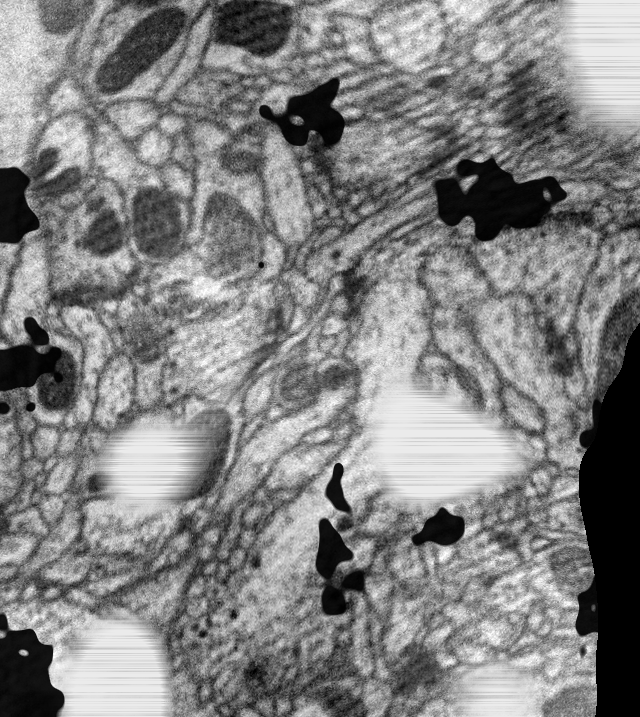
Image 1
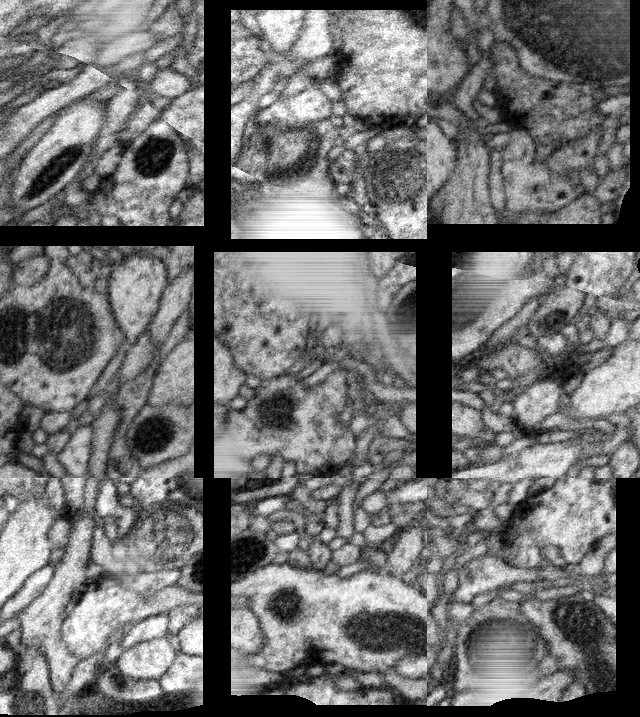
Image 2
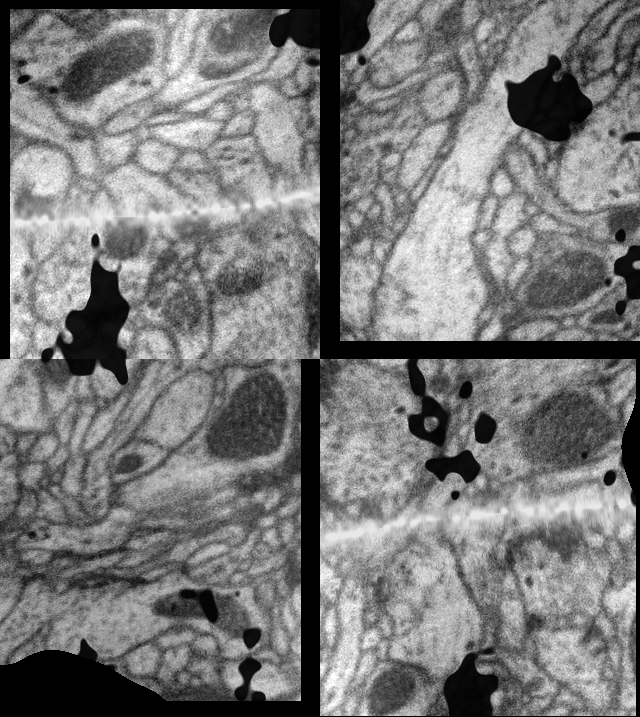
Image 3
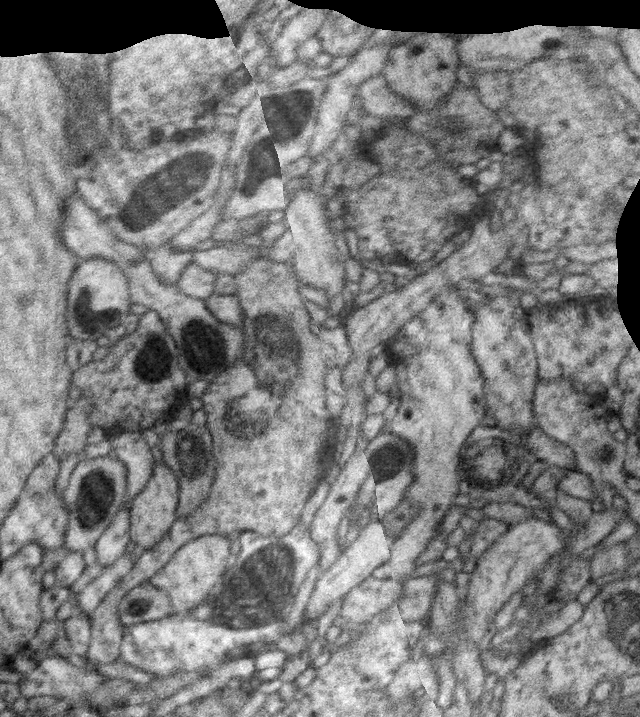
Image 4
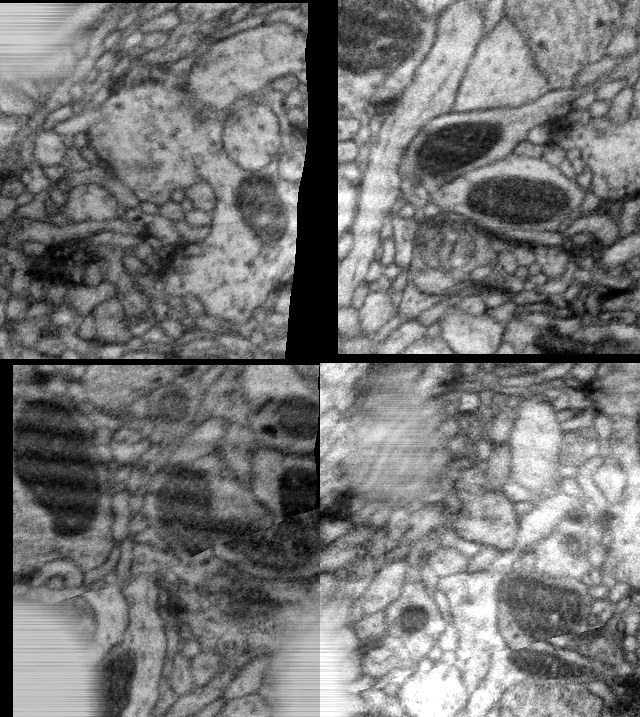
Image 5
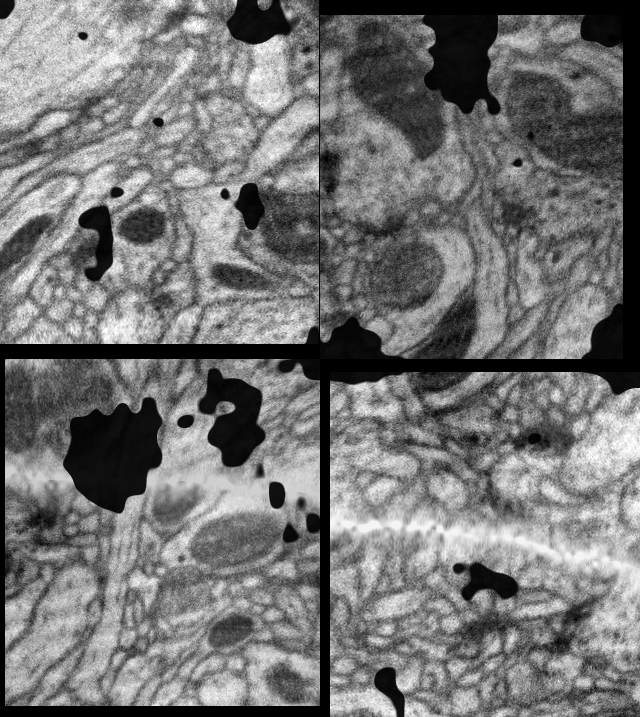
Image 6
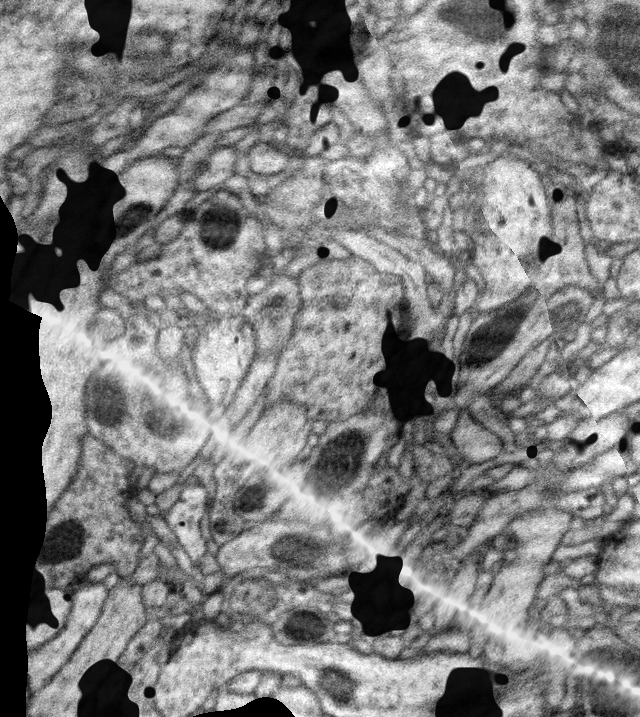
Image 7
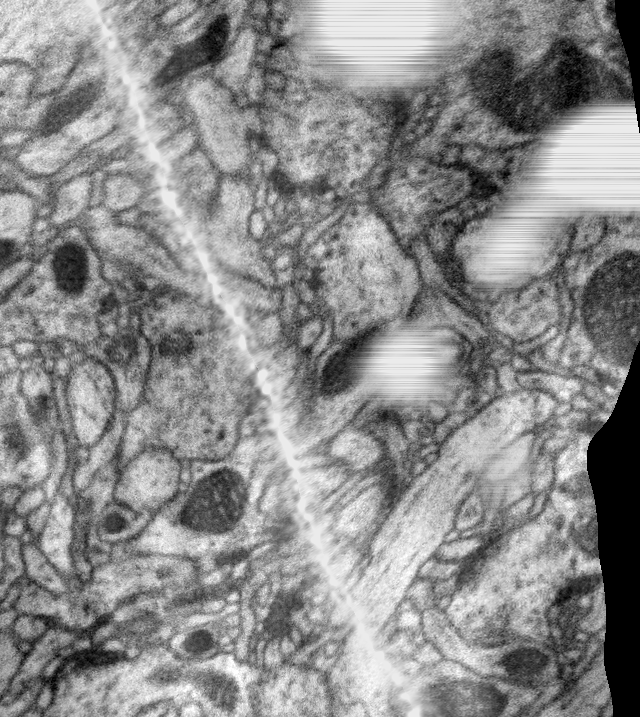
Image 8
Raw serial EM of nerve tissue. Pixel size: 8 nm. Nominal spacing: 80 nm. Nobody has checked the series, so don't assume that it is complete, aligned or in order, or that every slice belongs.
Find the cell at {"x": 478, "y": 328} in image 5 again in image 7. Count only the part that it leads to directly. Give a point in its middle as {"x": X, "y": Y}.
{"x": 300, "y": 706}

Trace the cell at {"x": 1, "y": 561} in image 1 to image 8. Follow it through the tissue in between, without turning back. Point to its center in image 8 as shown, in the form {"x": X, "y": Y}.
{"x": 79, "y": 611}

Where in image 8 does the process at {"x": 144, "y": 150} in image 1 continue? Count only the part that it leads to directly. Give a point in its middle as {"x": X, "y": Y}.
{"x": 121, "y": 193}

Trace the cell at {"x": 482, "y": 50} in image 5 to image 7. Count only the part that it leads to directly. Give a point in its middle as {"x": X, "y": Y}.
{"x": 280, "y": 436}

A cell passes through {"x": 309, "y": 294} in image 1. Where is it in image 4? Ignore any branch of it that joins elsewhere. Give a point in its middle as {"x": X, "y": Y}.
{"x": 333, "y": 345}

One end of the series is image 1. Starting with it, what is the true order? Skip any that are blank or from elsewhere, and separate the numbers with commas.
1, 4, 3, 8, 7, 2, 6, 5

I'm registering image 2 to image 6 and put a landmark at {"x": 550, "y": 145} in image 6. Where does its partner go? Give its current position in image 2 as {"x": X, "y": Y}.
{"x": 542, "y": 44}

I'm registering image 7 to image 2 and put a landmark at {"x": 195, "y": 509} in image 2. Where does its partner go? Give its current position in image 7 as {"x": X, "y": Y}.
{"x": 284, "y": 576}

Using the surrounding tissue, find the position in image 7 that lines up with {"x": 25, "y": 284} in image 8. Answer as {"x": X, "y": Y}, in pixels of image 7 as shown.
{"x": 168, "y": 244}

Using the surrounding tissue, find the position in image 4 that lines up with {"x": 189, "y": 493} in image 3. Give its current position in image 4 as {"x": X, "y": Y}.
{"x": 195, "y": 652}

